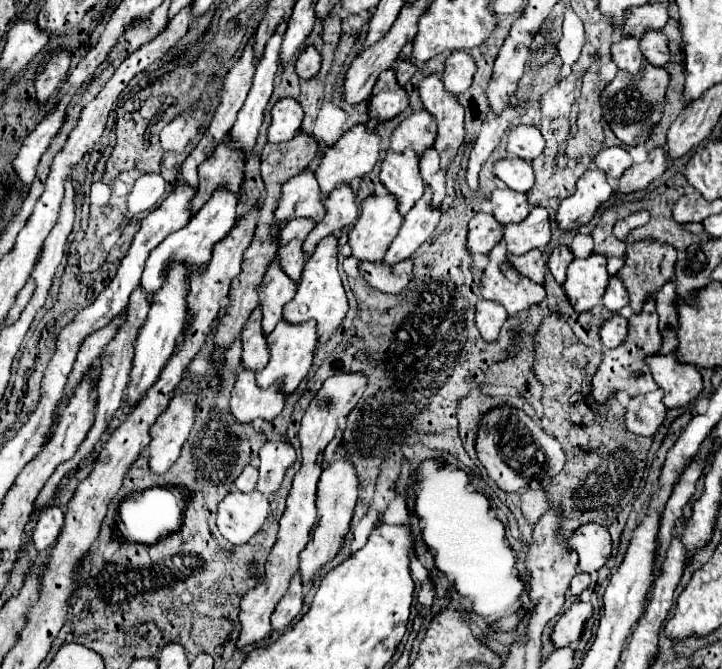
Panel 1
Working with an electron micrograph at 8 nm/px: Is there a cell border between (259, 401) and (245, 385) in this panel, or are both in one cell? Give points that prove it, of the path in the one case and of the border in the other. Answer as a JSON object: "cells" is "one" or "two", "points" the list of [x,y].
{"cells":"one","points":[[251,393]]}

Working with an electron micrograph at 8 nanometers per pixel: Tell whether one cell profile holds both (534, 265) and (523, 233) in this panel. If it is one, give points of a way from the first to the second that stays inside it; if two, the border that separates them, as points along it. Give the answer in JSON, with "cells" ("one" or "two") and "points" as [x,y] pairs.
{"cells":"two","points":[[509,255],[521,256],[522,254],[527,254],[528,252],[530,252],[530,250],[535,249],[543,251]]}

